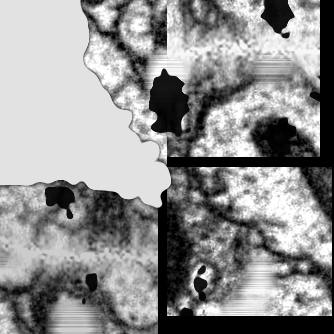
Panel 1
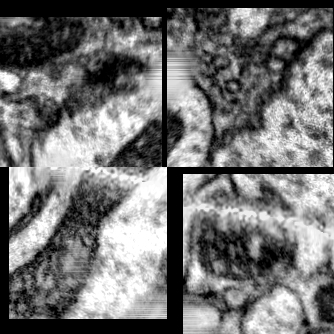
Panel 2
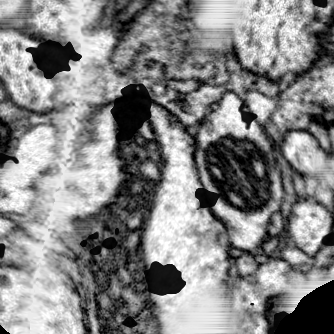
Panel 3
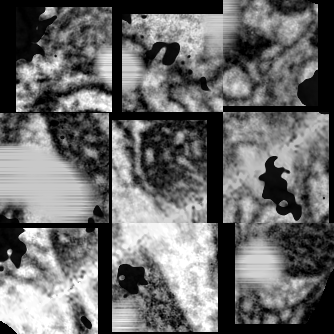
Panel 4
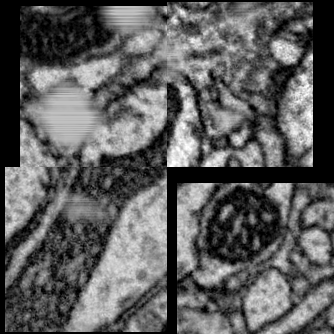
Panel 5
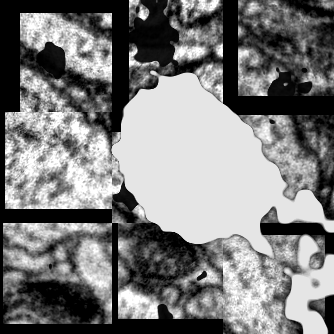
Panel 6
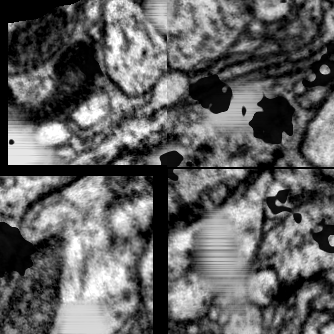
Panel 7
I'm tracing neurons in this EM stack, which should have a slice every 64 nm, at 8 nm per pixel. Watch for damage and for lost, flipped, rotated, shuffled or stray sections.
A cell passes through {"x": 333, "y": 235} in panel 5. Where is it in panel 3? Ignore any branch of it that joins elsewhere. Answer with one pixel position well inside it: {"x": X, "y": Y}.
{"x": 319, "y": 129}

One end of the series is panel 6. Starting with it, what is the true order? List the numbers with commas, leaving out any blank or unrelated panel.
6, 1, 2, 4, 5, 3, 7

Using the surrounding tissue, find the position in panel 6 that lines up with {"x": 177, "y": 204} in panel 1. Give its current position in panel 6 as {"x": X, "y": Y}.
{"x": 281, "y": 37}

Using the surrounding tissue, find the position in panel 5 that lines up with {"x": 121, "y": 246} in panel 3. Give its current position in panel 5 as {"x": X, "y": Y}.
{"x": 109, "y": 186}

